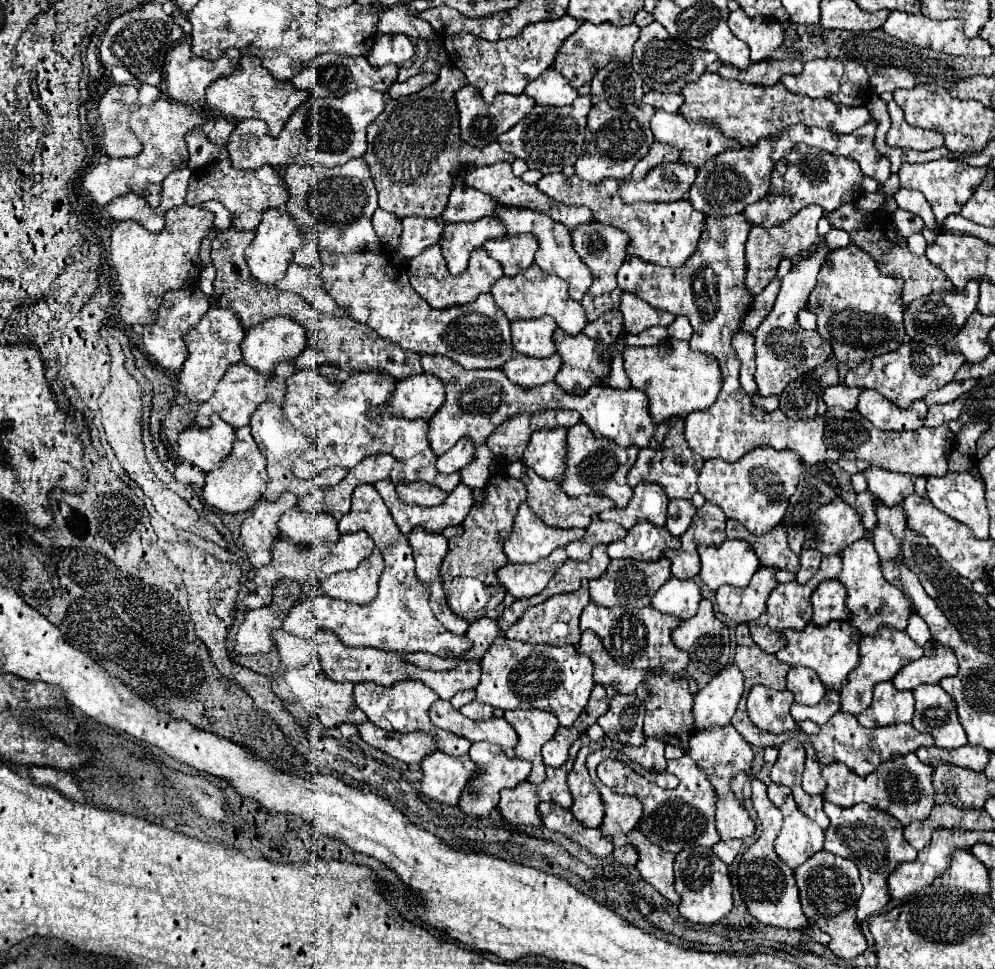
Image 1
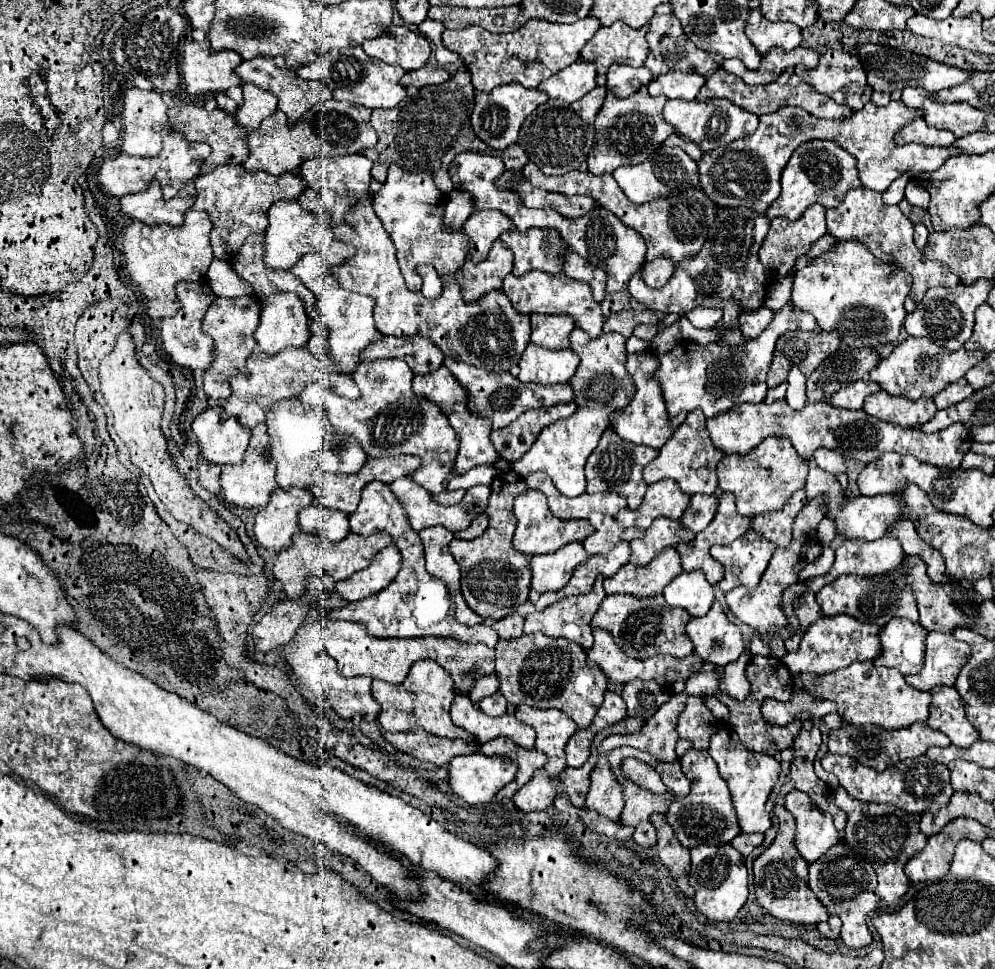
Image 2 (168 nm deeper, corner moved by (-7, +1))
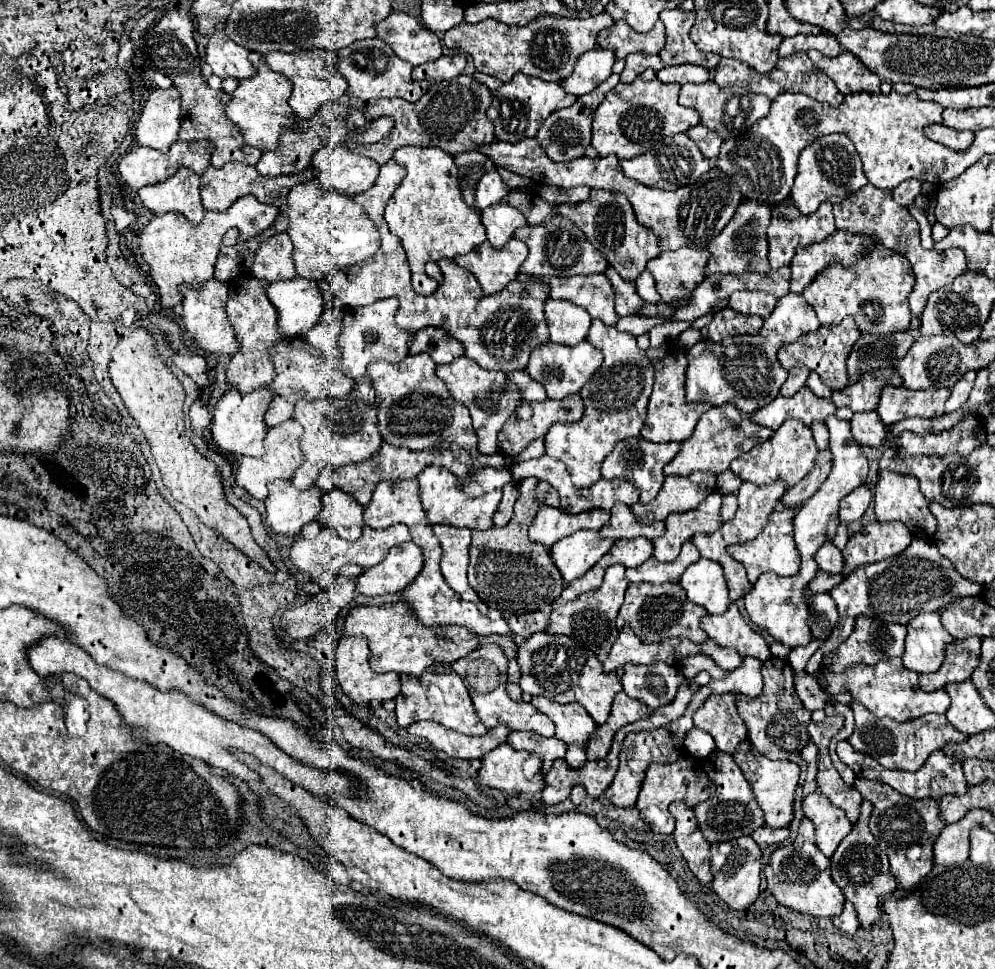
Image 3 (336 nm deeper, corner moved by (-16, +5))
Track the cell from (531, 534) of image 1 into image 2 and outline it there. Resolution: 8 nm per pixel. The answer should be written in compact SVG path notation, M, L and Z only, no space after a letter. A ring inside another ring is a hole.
M527 490L525 494L515 498L515 518L517 528L513 536L513 548L527 554L527 558L537 554L551 554L571 542L583 542L591 532L593 526L587 520L559 520L551 514L545 496L539 490Z

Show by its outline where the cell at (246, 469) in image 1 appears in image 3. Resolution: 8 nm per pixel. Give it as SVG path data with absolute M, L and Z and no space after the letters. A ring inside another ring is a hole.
M288 420L288 422L282 422L274 428L268 430L266 434L266 452L264 456L260 458L242 458L240 466L238 466L238 472L236 472L236 484L242 486L248 494L252 494L254 498L260 498L260 500L266 500L268 496L268 490L266 486L276 480L276 478L286 478L290 480L292 474L296 472L296 468L300 466L300 462L304 460L304 454L300 450L300 426L296 426L294 420Z

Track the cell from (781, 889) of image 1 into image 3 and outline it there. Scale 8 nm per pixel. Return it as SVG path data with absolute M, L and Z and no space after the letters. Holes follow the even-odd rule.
M804 818L800 824L796 844L776 850L770 856L770 862L766 866L766 880L768 880L768 890L782 906L788 906L792 910L798 910L810 916L822 916L822 918L834 918L842 914L844 894L840 886L832 884L830 858L826 858L818 850L816 836L814 836L814 824L808 818Z

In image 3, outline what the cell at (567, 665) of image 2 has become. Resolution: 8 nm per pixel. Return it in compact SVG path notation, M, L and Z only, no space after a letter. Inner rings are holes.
M534 634L524 644L518 646L518 664L522 668L520 688L530 694L542 694L560 704L582 702L586 712L594 718L596 724L604 724L614 696L622 690L620 678L614 672L604 672L602 664L592 652L574 650L574 640L568 636L556 634Z

